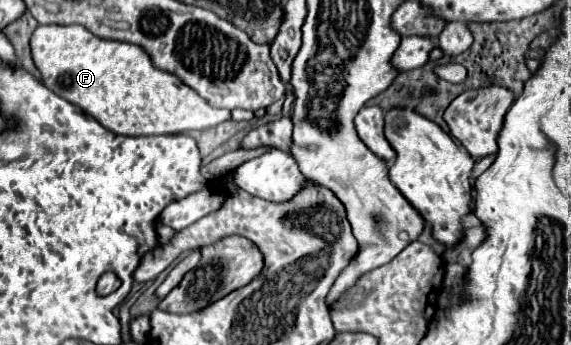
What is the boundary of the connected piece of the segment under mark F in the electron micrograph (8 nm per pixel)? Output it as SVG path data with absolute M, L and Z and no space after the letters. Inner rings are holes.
M39 25L31 37L35 67L45 87L81 107L119 135L167 135L215 127L231 119L229 109L211 107L177 75L153 65L143 47L99 39L81 25Z

